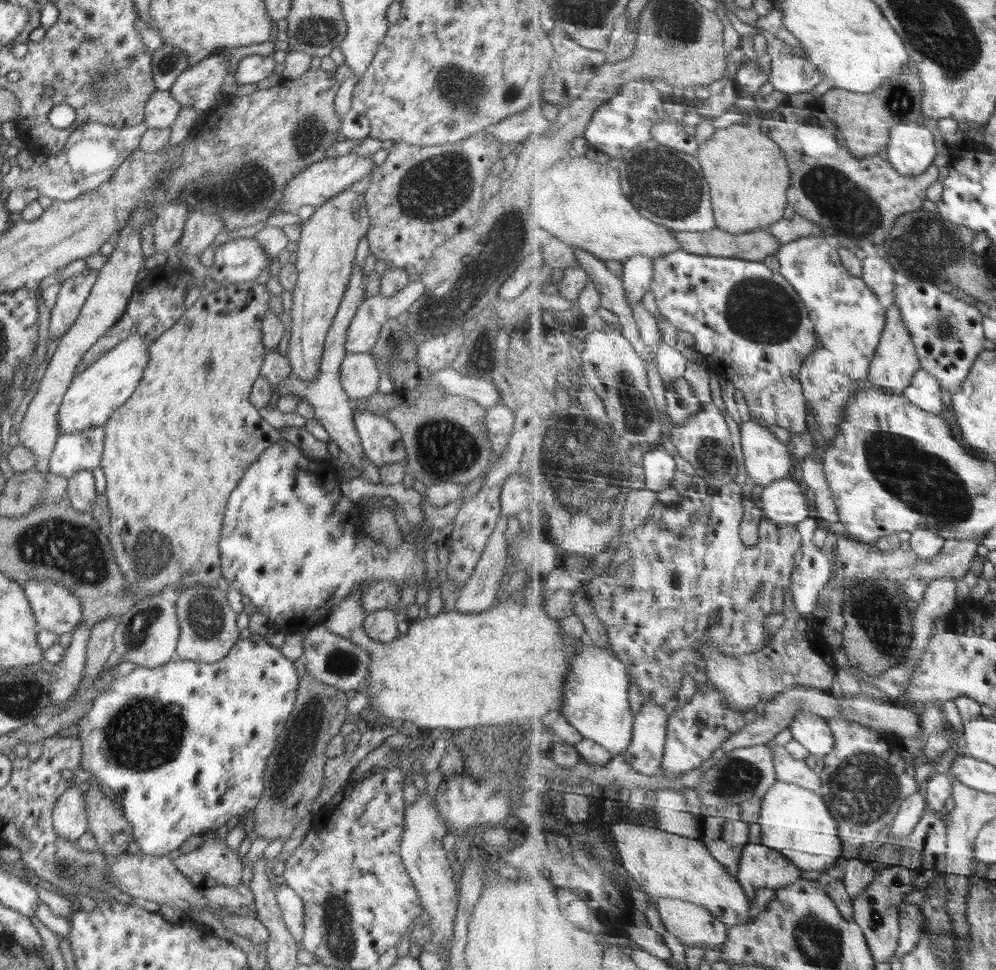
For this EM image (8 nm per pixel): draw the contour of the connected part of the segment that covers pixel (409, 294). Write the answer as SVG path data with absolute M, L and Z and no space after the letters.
M418 280L408 283L404 290L390 298L380 295L365 298L356 316L350 320L345 343L347 353L369 353L377 342L382 325L388 319L396 319L402 312L411 308L422 294L424 283Z

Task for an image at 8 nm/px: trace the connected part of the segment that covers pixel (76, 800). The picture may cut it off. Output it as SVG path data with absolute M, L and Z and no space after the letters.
M74 784L62 792L53 810L53 829L74 844L88 830L84 787Z

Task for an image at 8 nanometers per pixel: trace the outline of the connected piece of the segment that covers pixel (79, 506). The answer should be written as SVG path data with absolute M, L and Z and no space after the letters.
M82 469L72 473L68 479L68 490L66 490L68 504L72 505L76 511L86 513L91 510L97 495L92 470Z

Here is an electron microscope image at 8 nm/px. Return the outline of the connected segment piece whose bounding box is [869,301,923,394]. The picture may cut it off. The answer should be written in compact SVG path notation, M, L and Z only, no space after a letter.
M893 302L888 309L888 324L884 330L883 340L877 349L875 362L871 365L871 375L869 380L876 384L880 390L886 390L888 394L905 394L908 387L912 386L916 374L923 369L921 364L916 340L912 338L910 328L904 322L902 310L898 308L898 302Z

